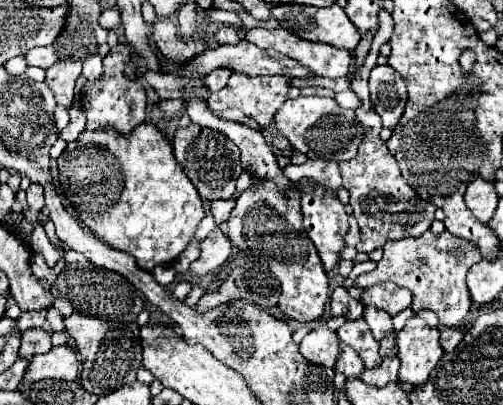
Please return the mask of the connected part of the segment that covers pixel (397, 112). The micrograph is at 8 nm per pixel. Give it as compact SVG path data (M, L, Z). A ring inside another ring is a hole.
M387 64L375 66L369 74L369 92L383 126L393 130L407 102L407 80Z

